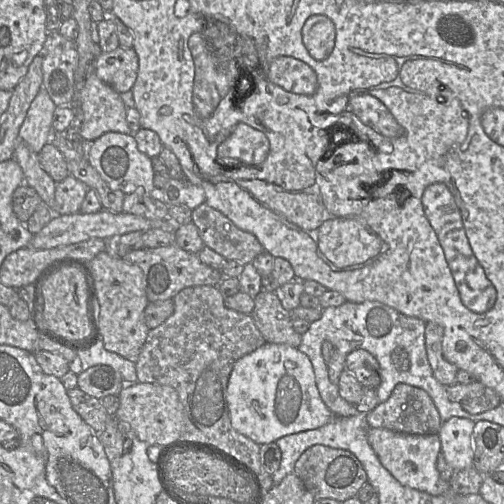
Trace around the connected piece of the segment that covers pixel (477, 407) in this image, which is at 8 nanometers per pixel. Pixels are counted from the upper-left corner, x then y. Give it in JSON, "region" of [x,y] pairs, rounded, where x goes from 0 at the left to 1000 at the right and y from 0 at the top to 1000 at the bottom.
{"region":[[[950,756],[931,762],[903,758],[885,770],[885,778],[895,796],[911,800],[933,821],[952,821],[996,802],[984,776]]]}

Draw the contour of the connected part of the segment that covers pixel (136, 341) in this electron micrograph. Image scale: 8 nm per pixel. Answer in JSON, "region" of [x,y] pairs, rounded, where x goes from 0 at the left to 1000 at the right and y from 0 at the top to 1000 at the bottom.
{"region":[[[222,484],[175,518],[175,532],[198,603],[196,647],[206,690],[270,720],[298,655],[286,635],[286,615],[296,597],[282,534],[230,508],[222,500]]]}

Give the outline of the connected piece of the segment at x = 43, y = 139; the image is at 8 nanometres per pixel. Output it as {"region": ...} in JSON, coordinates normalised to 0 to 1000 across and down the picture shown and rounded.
{"region":[[[81,175],[56,216],[38,260],[38,274],[71,304],[101,282],[103,262],[111,262],[105,256],[111,212],[91,177]]]}

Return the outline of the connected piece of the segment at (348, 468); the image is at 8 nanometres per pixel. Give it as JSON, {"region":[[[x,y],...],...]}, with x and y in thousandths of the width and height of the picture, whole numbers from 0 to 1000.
{"region":[[[635,881],[613,887],[597,901],[585,919],[583,938],[599,952],[625,992],[653,988],[681,996],[708,986],[728,956],[726,935],[700,899]]]}

